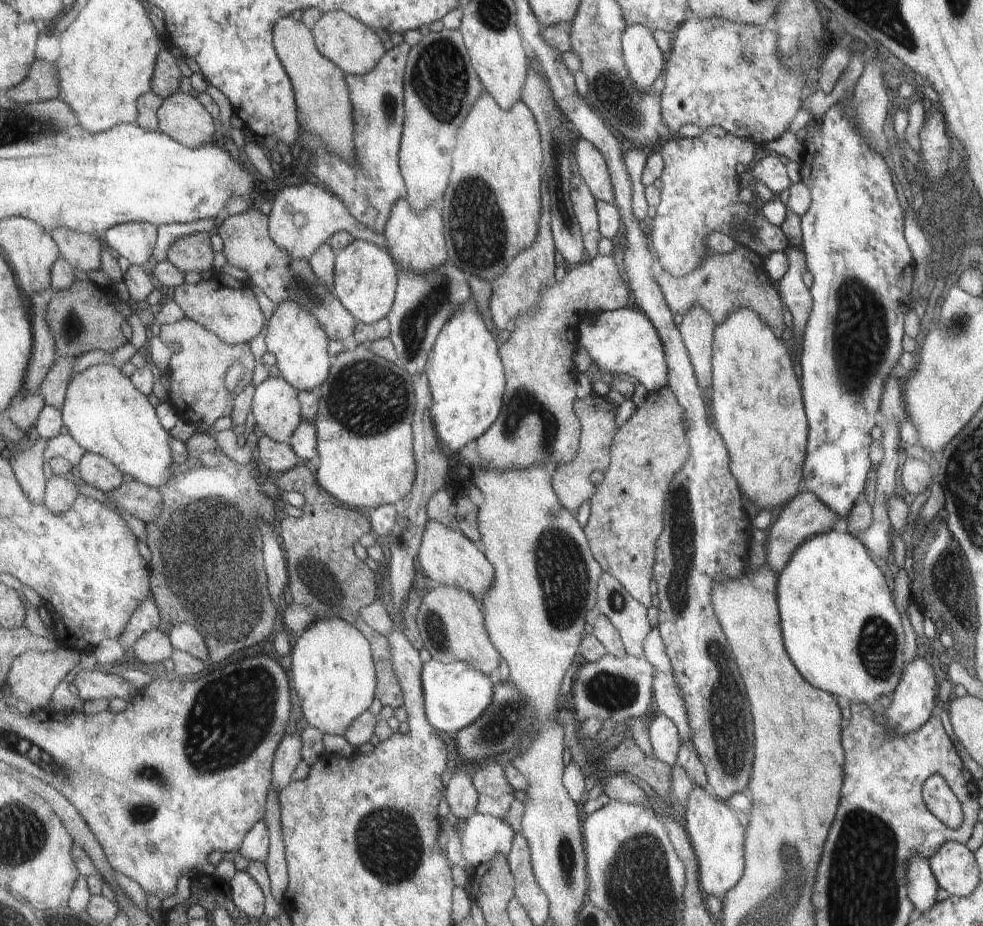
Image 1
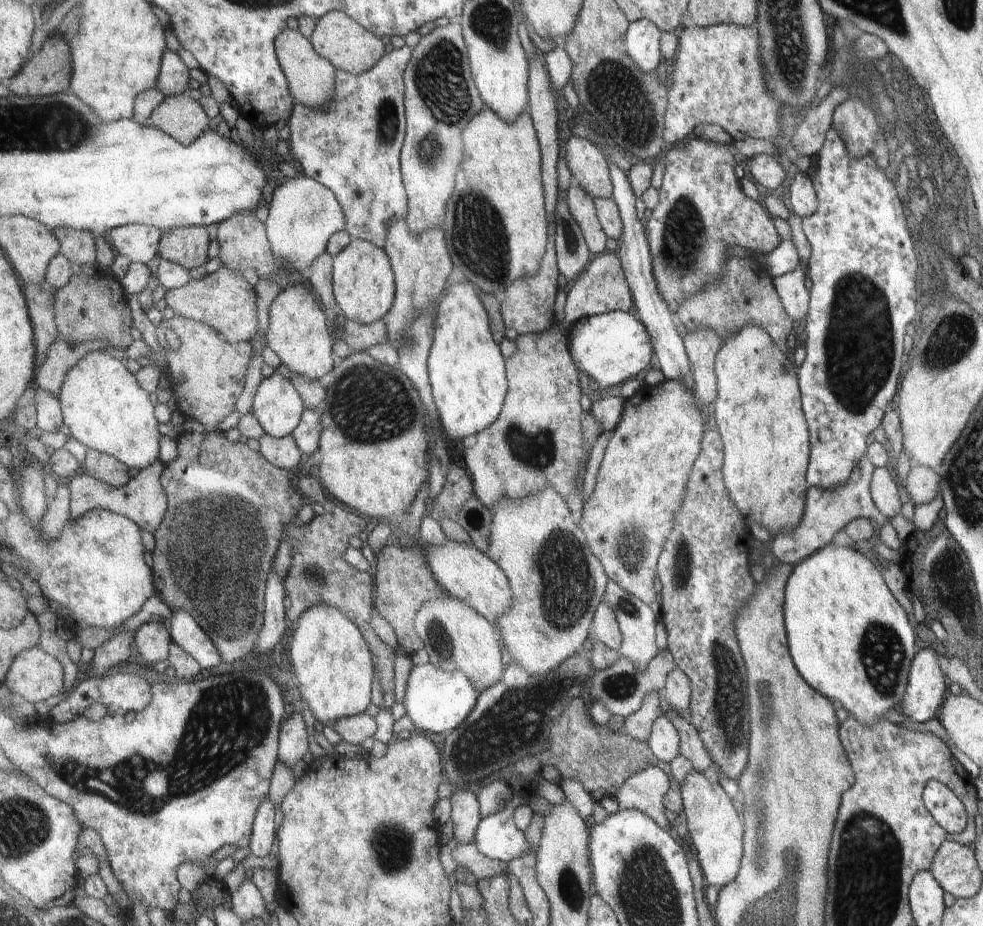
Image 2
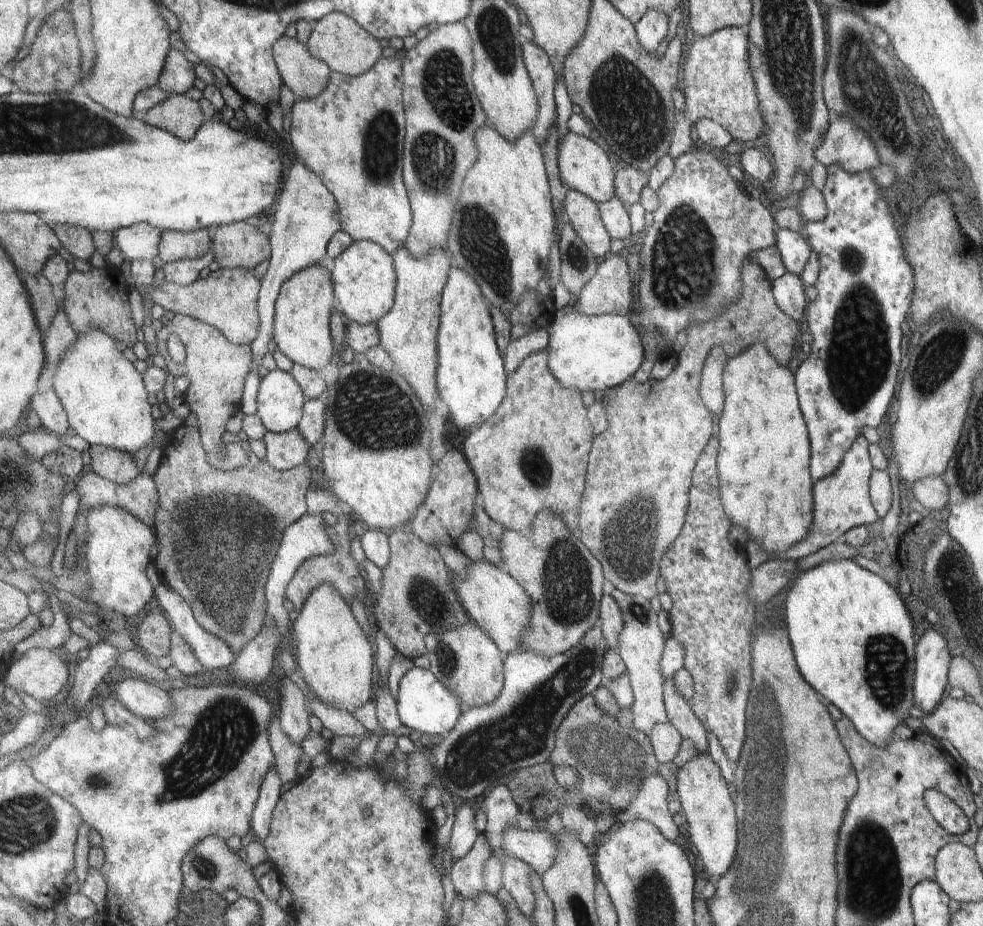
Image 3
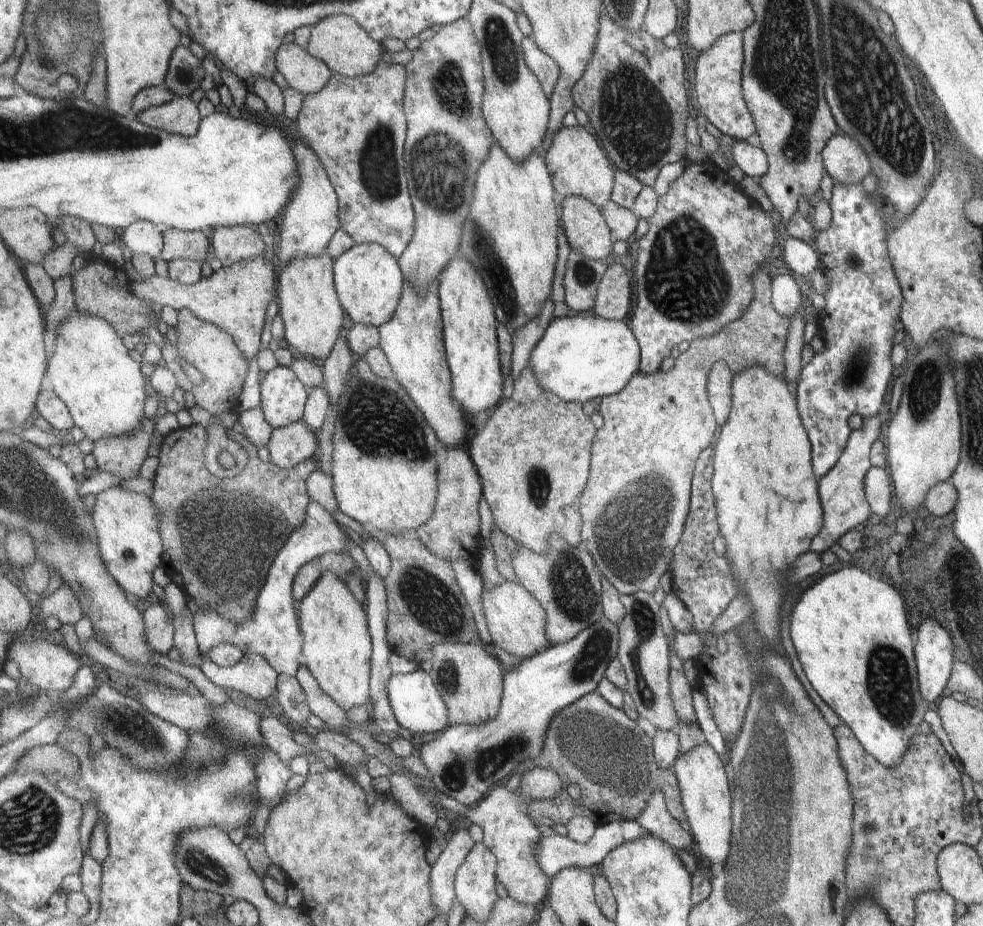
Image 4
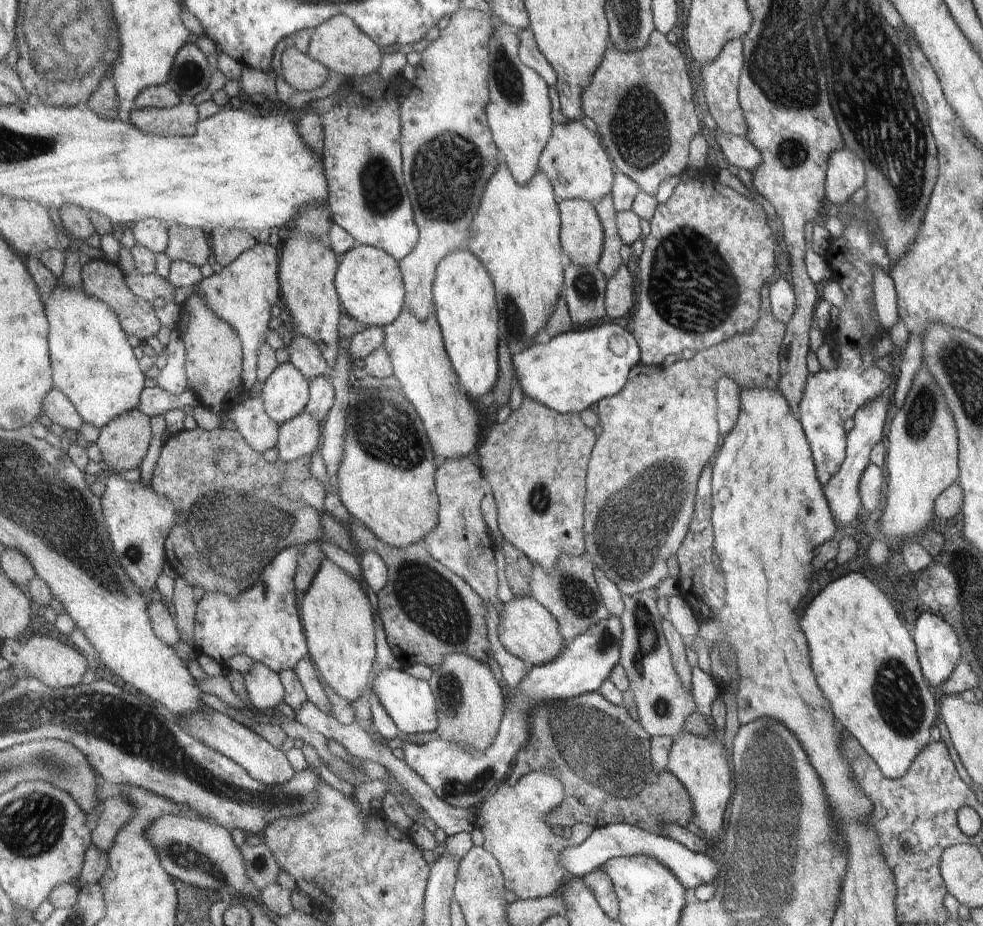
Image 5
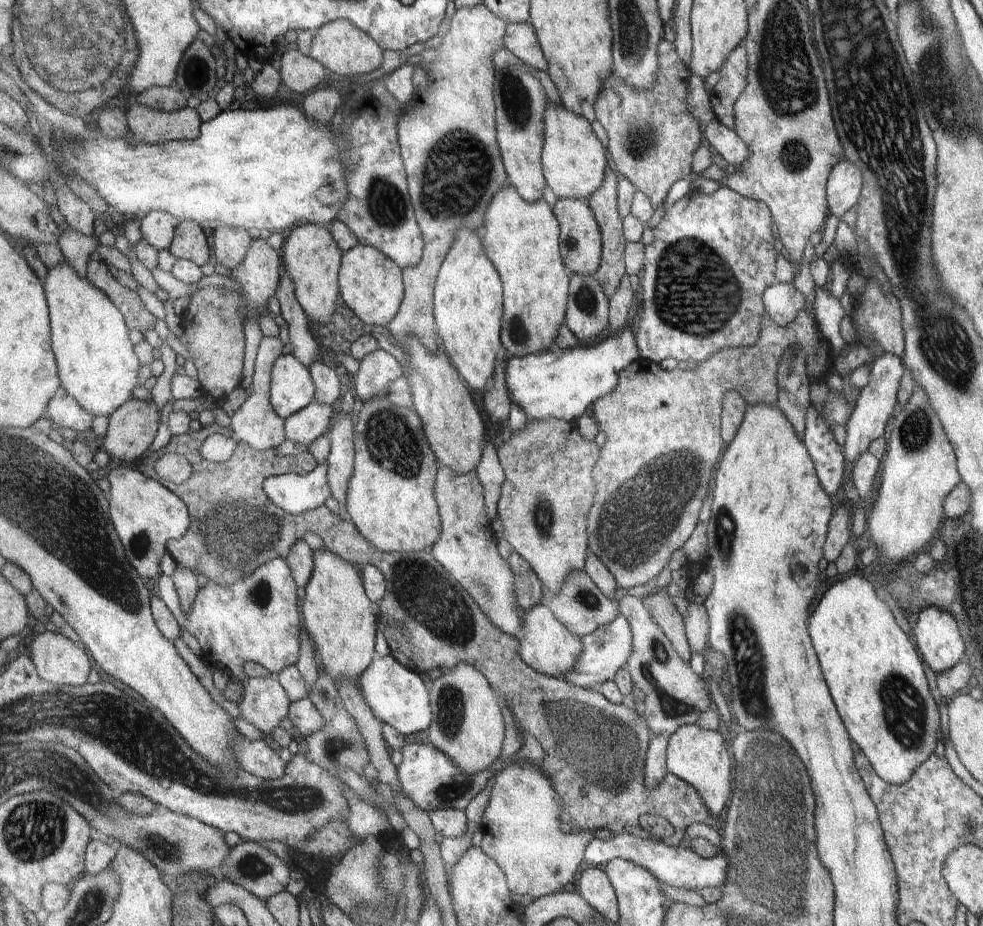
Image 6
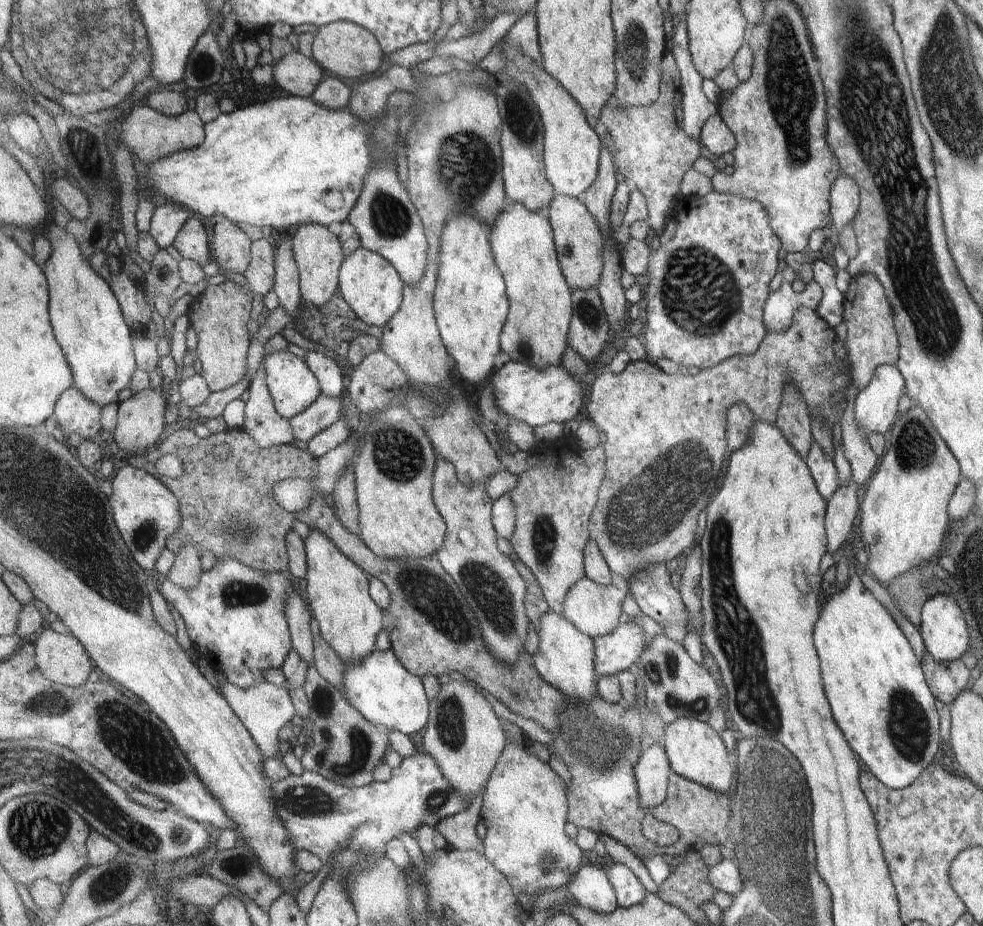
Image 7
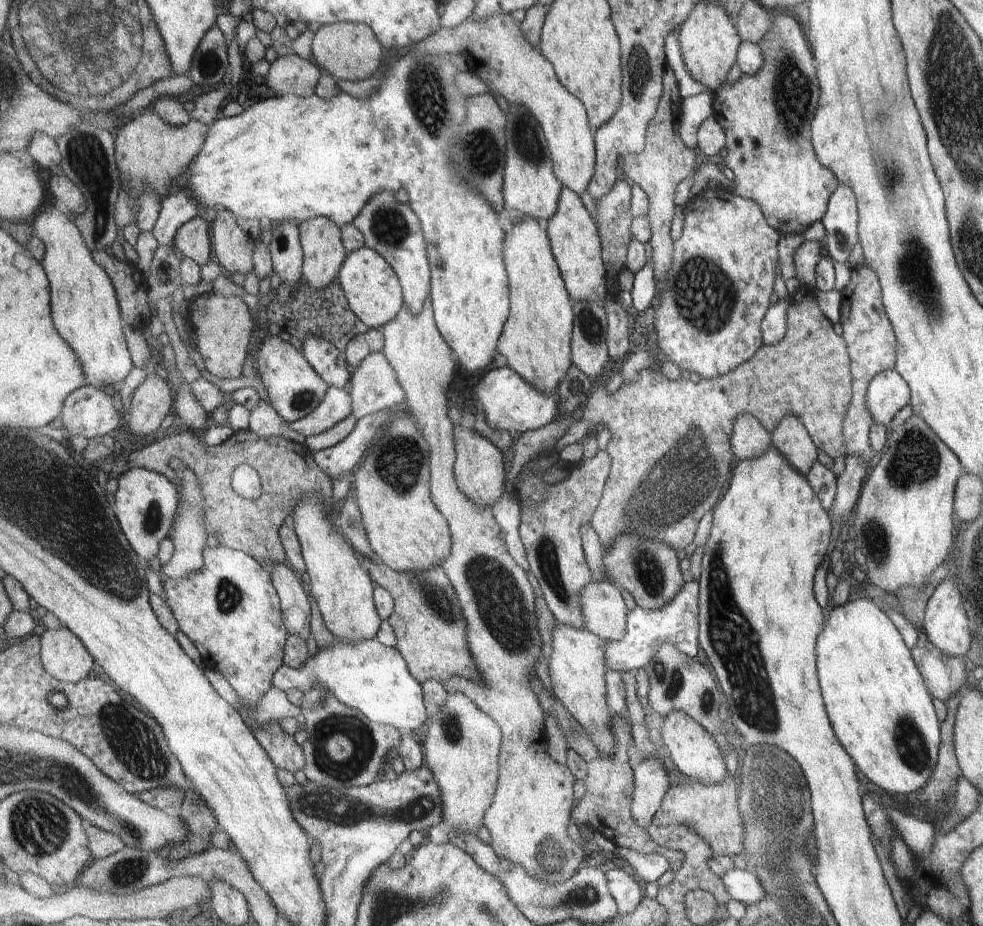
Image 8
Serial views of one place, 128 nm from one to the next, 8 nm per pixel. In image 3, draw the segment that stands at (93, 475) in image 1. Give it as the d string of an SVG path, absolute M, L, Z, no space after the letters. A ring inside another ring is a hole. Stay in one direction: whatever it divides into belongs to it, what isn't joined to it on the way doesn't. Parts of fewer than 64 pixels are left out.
M90 446L92 464L89 467L98 475L119 484L127 484L136 480L139 472L133 455L108 446Z

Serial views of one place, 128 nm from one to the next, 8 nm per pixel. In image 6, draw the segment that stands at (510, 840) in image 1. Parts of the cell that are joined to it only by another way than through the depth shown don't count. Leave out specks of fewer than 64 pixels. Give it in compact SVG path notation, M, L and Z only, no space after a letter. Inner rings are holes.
M629 833L615 835L609 840L595 837L589 841L589 846L586 846L585 862L587 862L587 866L603 868L616 858L631 861L633 864L651 871L651 874L662 883L667 883L672 887L695 890L703 887L721 888L726 879L728 865L728 860L723 858L723 855L713 855L711 858L705 859L693 849L670 847L668 844L663 844L661 840L652 837L641 838Z

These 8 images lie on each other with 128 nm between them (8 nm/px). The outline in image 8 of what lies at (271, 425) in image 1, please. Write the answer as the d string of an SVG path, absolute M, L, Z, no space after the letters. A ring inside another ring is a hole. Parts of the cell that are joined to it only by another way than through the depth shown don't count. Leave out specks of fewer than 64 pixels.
M268 335L259 345L259 370L257 383L265 389L269 402L279 415L289 423L309 416L323 398L328 394L330 386L313 369L311 363L297 348L293 348L277 336Z

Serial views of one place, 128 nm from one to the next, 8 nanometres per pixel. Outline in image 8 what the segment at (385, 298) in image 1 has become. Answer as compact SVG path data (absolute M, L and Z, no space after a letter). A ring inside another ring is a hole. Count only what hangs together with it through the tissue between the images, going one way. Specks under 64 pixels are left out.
M364 247L349 253L338 278L351 311L369 326L369 329L381 330L401 313L405 300L400 279L385 258L375 250Z

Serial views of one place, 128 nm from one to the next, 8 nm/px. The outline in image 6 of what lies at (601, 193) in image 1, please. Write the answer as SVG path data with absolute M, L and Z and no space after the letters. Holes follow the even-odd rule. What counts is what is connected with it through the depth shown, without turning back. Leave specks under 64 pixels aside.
M549 100L549 106L545 113L545 136L544 136L544 152L542 154L542 162L544 166L544 175L548 186L552 189L558 199L586 199L590 197L596 190L603 186L605 173L607 170L607 152L608 149L603 148L603 144L599 142L599 138L593 132L591 123L584 116L575 114L565 105L552 103Z

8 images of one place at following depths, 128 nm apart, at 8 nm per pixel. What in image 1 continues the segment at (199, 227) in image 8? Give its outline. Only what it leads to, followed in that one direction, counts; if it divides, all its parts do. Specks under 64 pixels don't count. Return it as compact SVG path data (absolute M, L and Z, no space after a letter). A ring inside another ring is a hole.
M199 232L199 234L179 238L169 250L168 261L183 273L207 272L213 270L215 253L211 248L209 233Z

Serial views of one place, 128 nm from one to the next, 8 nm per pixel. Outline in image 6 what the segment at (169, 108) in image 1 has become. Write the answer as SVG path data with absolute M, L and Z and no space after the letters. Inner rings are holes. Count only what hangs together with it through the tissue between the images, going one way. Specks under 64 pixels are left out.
M137 104L128 110L126 115L132 139L152 145L195 140L201 136L201 126L204 124L197 108L189 107L167 112Z

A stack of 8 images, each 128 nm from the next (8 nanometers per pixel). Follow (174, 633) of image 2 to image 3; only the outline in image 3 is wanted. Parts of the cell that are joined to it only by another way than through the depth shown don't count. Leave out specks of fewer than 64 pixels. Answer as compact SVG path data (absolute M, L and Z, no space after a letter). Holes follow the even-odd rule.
M163 582L156 588L156 598L173 628L193 647L205 668L228 668L236 661L236 652L219 635L206 631L195 618L183 595Z

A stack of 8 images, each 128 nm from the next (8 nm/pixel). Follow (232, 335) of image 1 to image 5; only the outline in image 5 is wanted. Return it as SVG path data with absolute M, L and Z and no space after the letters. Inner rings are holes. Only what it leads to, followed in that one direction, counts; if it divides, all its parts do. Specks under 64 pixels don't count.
M257 243L253 250L245 251L235 262L223 267L220 273L204 277L194 290L193 294L201 293L208 305L240 334L244 346L244 388L248 392L259 384L259 349L265 344L269 332L271 308L281 298L280 260L276 247ZM132 272L125 275L129 288L141 298L153 302L157 296L165 302L175 300L175 288L167 278L161 278L157 273L143 275L140 272Z

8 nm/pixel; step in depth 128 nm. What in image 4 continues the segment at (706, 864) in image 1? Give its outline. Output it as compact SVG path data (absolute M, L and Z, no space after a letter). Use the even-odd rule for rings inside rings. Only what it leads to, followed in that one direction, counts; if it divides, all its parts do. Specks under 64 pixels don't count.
M707 743L681 754L673 770L680 783L682 801L696 852L713 862L727 860L731 830L731 797L721 759Z

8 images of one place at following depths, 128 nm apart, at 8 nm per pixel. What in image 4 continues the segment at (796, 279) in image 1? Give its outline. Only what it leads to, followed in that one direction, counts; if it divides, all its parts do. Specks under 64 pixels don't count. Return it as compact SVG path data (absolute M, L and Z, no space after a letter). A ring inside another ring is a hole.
M788 274L774 276L770 280L770 296L773 310L788 319L804 306L803 291Z

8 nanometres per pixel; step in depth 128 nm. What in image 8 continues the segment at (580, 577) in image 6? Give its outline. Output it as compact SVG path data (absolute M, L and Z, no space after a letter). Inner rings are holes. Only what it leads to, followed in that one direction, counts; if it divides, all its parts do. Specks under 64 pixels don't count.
M591 582L581 590L581 608L587 630L607 641L619 641L627 634L629 608L611 582Z

